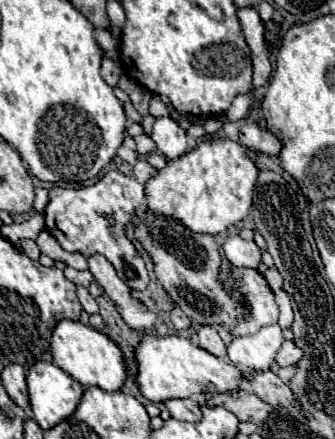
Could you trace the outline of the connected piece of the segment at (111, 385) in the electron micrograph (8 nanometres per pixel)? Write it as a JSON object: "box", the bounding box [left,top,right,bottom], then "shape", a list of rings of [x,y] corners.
{"box":[52,320,126,392],"shape":[[[62,320],[52,334],[52,356],[54,364],[68,372],[74,380],[84,386],[98,386],[106,392],[120,392],[126,382],[126,364],[124,354],[116,342],[112,342],[106,334],[94,330],[92,326],[84,326],[80,322]]]}

